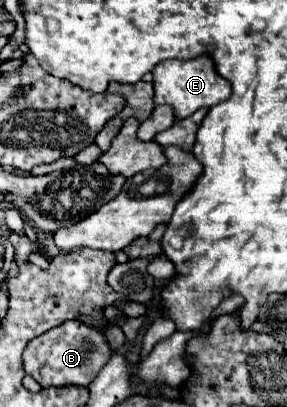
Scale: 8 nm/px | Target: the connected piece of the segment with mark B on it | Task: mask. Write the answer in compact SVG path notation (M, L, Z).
M67 320L57 328L33 338L23 352L23 366L29 376L33 376L43 388L81 384L87 386L101 372L103 364L111 358L111 348L105 334L99 328L87 326L81 320Z

